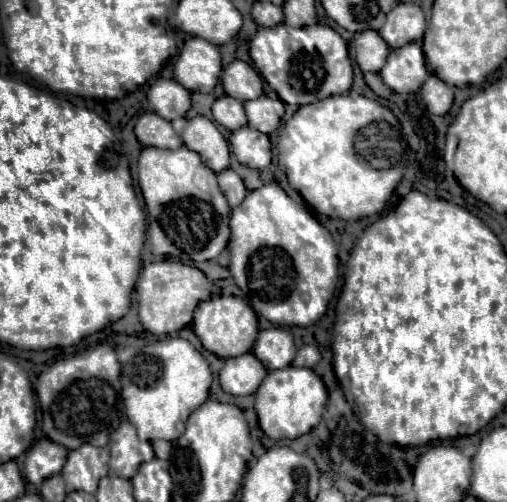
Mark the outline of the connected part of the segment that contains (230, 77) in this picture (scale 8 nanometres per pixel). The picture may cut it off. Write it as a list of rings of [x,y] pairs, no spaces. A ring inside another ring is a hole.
[[[234,60],[224,68],[222,86],[228,96],[242,102],[262,96],[262,78],[250,64],[242,60]]]

